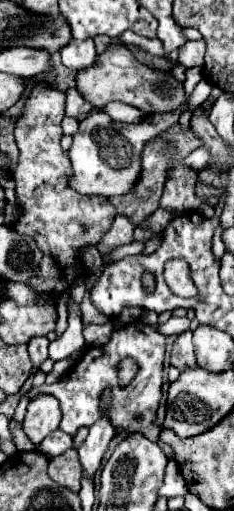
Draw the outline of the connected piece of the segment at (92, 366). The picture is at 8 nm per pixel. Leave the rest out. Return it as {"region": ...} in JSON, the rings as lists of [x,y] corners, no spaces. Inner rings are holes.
{"region":[[[138,323],[138,325],[126,325],[124,329],[116,331],[114,337],[102,345],[102,347],[88,347],[82,351],[80,361],[76,363],[74,371],[70,371],[64,379],[60,379],[54,385],[40,385],[40,387],[32,387],[32,391],[28,393],[28,401],[32,401],[32,397],[36,395],[52,395],[60,401],[60,409],[62,409],[62,421],[60,421],[60,429],[68,435],[76,435],[76,431],[80,427],[90,427],[94,425],[102,415],[106,415],[110,419],[110,423],[114,425],[116,433],[142,433],[144,437],[148,437],[150,441],[158,443],[158,435],[162,431],[162,425],[156,423],[156,411],[160,407],[160,399],[162,399],[162,369],[164,369],[164,337],[150,325]],[[124,357],[132,357],[138,365],[140,371],[136,375],[136,383],[128,385],[126,389],[118,389],[118,375],[116,375],[116,365],[118,361],[122,361]],[[110,389],[112,391],[112,401],[108,405],[102,405],[102,393]]]}

